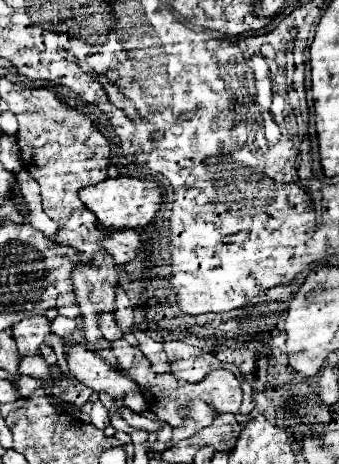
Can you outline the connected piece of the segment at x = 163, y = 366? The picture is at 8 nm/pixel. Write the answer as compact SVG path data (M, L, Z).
M135 329L134 335L137 339L140 351L147 357L156 373L165 373L170 369L167 355L162 349L162 343L154 341L145 332Z

